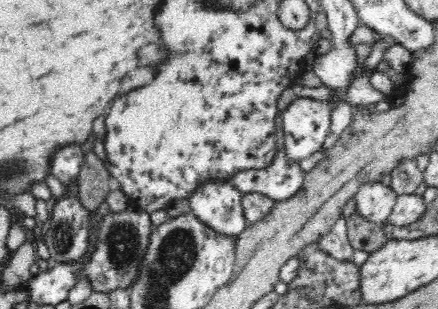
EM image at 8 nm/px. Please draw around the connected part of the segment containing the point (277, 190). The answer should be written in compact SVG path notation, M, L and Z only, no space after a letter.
M284 150L265 168L242 170L232 176L232 185L242 192L259 193L272 201L284 201L299 192L305 172L298 162L288 162Z

